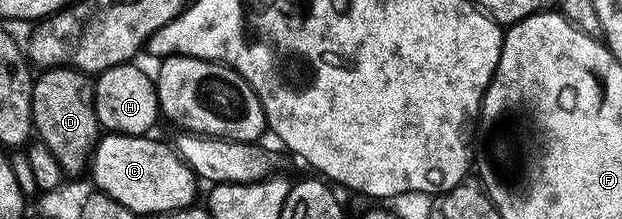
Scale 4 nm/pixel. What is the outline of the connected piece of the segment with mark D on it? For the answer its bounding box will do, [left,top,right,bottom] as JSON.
[33,66,99,175]

